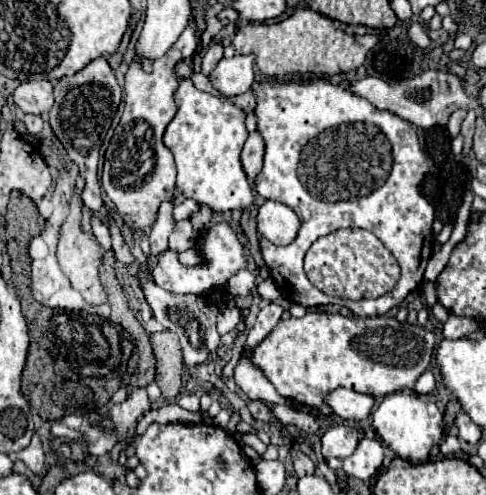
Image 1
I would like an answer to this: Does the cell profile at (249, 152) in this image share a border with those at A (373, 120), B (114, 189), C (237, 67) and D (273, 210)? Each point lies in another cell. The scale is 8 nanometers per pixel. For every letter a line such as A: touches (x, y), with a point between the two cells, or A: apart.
A: touches (263, 155)
B: apart
C: apart
D: apart

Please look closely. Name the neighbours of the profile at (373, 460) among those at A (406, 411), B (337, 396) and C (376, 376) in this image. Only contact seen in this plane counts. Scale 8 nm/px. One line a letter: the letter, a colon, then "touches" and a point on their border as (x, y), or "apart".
A: touches (380, 440)
B: apart
C: apart

